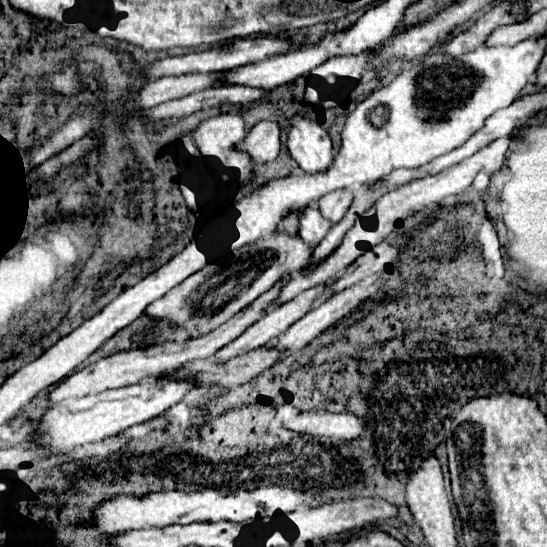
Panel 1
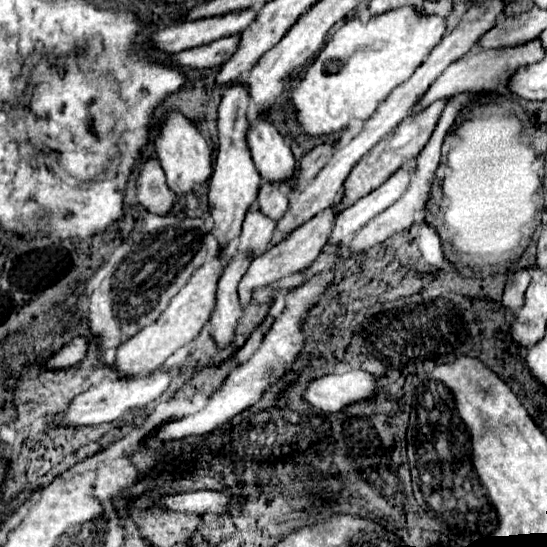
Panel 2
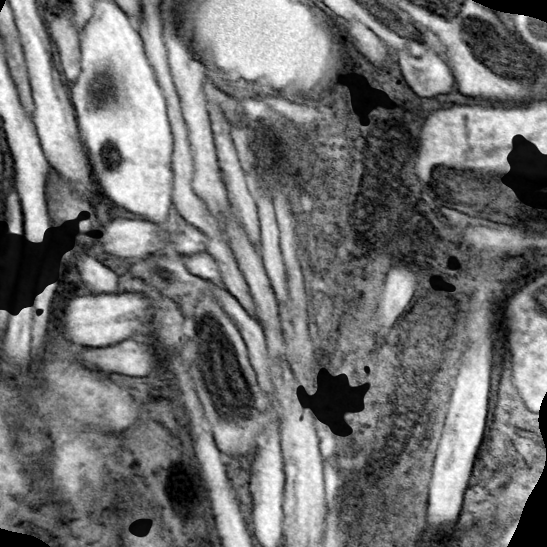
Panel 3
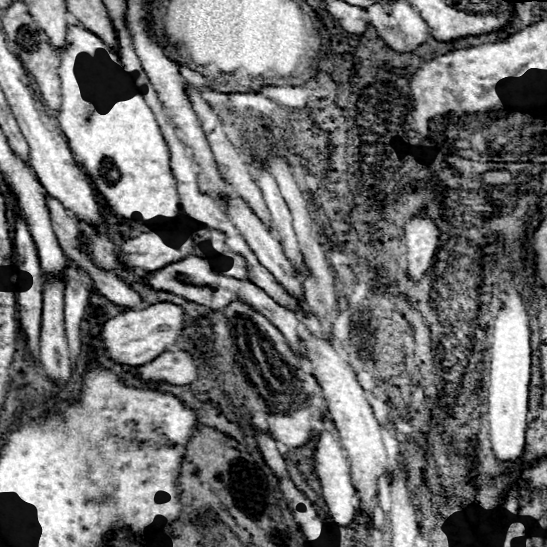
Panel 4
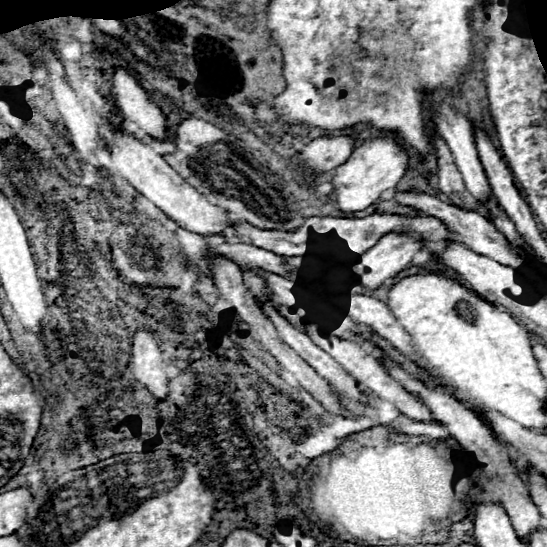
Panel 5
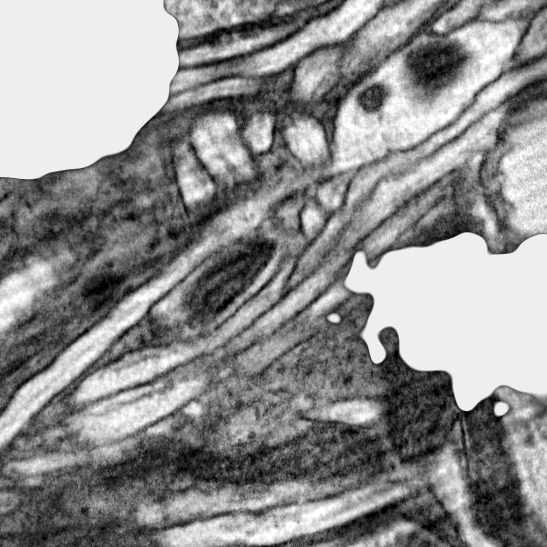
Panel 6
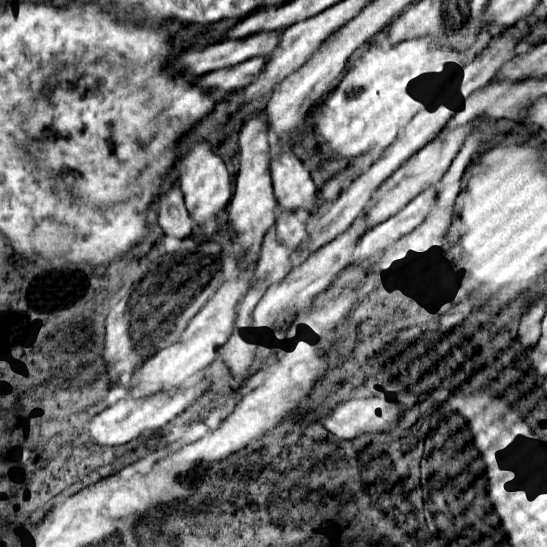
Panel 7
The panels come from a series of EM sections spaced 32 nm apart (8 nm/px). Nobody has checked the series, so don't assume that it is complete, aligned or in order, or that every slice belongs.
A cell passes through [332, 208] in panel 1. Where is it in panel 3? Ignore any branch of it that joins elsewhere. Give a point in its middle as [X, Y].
[187, 239]

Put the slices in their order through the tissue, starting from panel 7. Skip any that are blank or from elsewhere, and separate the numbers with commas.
7, 2, 5, 4, 3, 6, 1

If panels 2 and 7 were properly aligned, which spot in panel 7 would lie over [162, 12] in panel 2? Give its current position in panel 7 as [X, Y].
[184, 34]

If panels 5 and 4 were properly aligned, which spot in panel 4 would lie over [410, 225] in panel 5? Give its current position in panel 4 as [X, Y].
[129, 268]

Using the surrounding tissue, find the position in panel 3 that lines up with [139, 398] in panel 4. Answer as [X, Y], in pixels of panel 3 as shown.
[94, 381]

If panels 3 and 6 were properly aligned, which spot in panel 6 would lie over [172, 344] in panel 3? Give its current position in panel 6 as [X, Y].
[228, 226]

